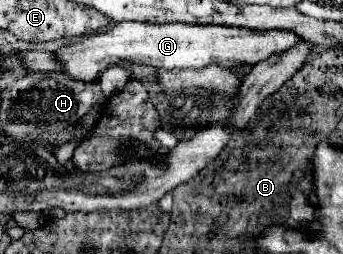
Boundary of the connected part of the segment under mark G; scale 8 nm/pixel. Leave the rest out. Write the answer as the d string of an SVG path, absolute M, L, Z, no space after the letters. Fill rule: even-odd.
M122 21L80 43L62 45L52 57L62 67L64 75L74 81L92 83L112 65L128 67L132 63L142 63L162 69L204 69L208 65L220 65L222 69L234 71L244 63L254 67L272 55L276 55L276 29L258 31L222 25L154 25Z

